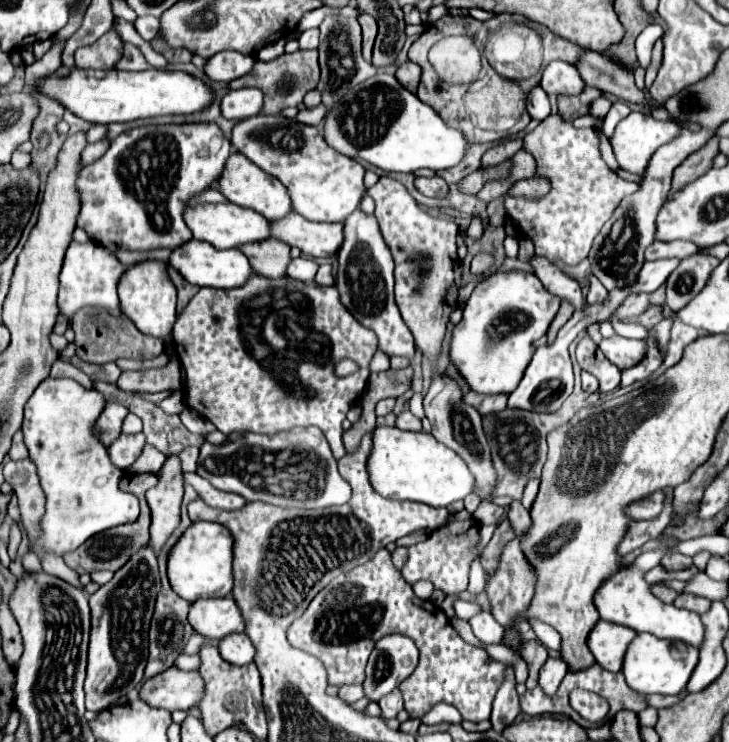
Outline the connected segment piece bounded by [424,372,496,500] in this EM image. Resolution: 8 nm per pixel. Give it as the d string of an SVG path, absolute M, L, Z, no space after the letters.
M438 372L432 380L428 394L424 396L424 412L432 424L432 436L438 442L442 442L444 446L448 446L450 450L454 450L466 462L468 470L472 472L472 476L476 480L472 494L476 494L480 500L490 500L494 486L496 486L496 472L492 466L490 446L488 446L484 430L482 430L482 418L472 406L468 406L460 400L462 400L462 392L456 386L456 382Z

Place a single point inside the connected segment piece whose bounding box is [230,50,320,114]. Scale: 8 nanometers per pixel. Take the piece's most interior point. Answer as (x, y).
(284, 81)

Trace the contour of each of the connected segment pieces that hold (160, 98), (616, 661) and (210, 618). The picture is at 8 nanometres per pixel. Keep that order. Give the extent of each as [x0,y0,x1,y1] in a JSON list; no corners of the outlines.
[[34,68,214,124],[586,620,636,672],[188,596,244,640]]

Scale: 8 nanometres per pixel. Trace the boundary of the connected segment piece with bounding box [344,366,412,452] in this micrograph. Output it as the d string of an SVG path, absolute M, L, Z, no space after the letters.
M412 368L404 370L386 370L372 374L366 386L366 392L362 394L362 416L356 424L352 424L350 430L344 432L344 446L346 450L354 450L360 442L360 438L376 426L376 416L374 416L374 406L388 396L402 396L406 390L410 390L412 382Z

